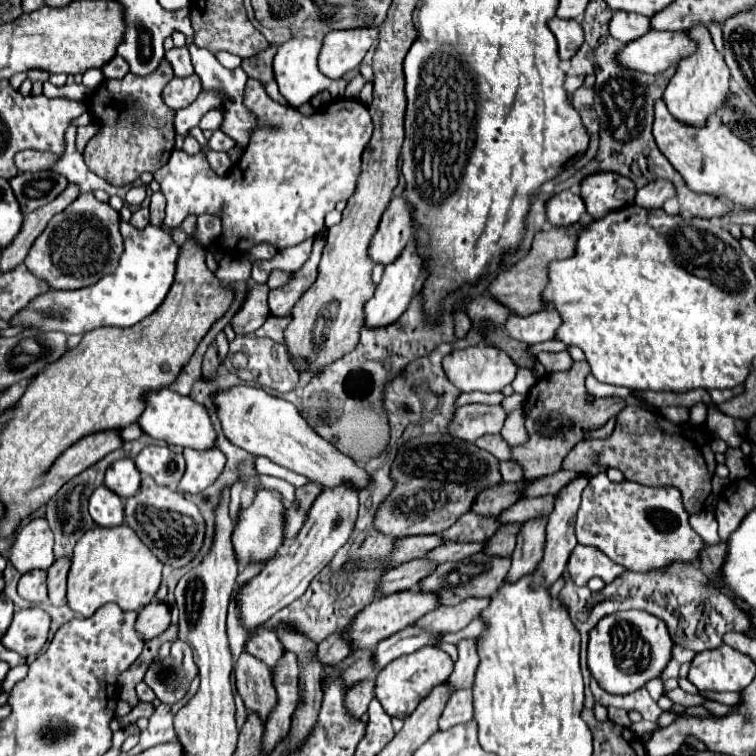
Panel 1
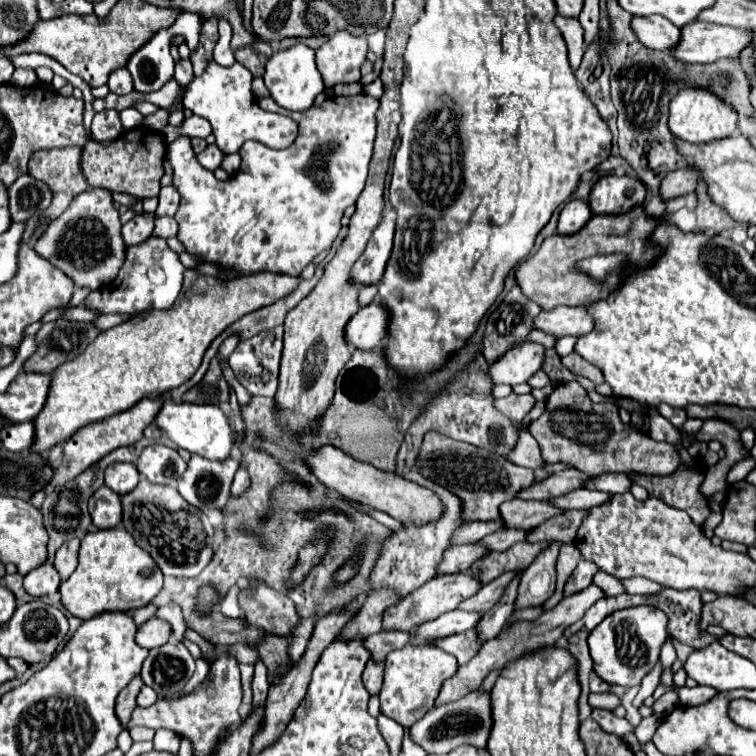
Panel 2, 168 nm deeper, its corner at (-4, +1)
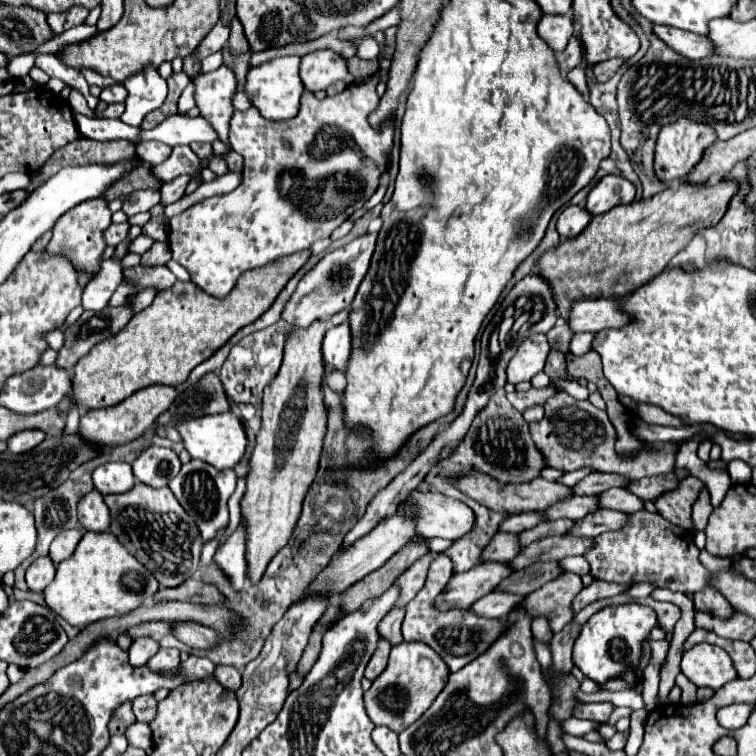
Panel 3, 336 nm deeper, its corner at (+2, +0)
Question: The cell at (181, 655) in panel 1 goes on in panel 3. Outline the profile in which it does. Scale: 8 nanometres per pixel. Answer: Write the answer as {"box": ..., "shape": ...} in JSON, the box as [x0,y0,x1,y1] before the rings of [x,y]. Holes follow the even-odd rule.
{"box":[147,649,179,671],"shape":[[[159,649],[147,665],[153,671],[175,671],[179,667],[179,649]]]}

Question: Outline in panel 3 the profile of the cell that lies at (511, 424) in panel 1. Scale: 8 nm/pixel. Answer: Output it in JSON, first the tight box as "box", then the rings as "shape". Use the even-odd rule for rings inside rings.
{"box":[655,477,705,529],"shape":[[[687,477],[685,481],[681,481],[681,485],[675,491],[663,493],[661,497],[657,497],[655,507],[673,525],[677,525],[681,529],[691,529],[693,527],[691,507],[697,501],[703,487],[705,485],[699,479]]]}

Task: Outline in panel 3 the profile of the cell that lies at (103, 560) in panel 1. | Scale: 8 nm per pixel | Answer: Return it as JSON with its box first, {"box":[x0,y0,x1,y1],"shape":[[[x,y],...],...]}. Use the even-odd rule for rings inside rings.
{"box":[43,533,157,627],"shape":[[[85,533],[75,553],[61,561],[53,583],[43,591],[45,603],[73,627],[87,627],[95,621],[125,615],[141,607],[157,593],[157,579],[113,537],[105,533]]]}

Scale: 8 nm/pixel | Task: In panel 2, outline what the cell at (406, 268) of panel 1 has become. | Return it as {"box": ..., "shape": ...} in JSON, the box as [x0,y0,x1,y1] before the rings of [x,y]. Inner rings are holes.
{"box":[345,302,391,350],"shape":[[[371,302],[349,320],[345,328],[347,342],[361,350],[379,348],[387,340],[389,320],[391,314],[387,312],[387,308],[383,308],[381,302]]]}

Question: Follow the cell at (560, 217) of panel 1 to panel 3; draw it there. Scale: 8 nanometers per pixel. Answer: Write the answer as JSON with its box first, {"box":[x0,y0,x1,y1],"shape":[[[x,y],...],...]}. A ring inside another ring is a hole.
{"box":[557,205,591,239],"shape":[[[569,205],[567,209],[563,209],[563,213],[557,219],[557,231],[561,239],[571,239],[571,237],[577,237],[587,227],[589,221],[591,221],[591,215],[587,213],[587,209]]]}

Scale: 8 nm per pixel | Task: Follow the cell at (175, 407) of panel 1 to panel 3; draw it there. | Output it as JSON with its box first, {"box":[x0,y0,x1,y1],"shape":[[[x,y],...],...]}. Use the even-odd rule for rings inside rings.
{"box":[177,411,249,471],"shape":[[[231,411],[219,413],[219,415],[205,415],[205,417],[189,419],[181,425],[177,425],[177,431],[181,433],[185,449],[191,453],[193,459],[201,459],[201,461],[205,461],[205,463],[209,463],[221,471],[233,469],[243,459],[247,445],[249,445],[243,419]]]}

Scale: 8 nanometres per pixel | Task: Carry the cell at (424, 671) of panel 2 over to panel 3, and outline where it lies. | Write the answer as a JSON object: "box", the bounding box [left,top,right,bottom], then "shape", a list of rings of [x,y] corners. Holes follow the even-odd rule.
{"box":[363,641,449,733],"shape":[[[403,641],[399,645],[393,645],[387,669],[373,681],[371,689],[365,691],[363,697],[369,719],[375,725],[383,725],[393,729],[395,733],[401,733],[431,707],[435,697],[445,687],[447,677],[449,677],[449,669],[445,661],[429,645],[421,641],[413,641],[413,643]]]}

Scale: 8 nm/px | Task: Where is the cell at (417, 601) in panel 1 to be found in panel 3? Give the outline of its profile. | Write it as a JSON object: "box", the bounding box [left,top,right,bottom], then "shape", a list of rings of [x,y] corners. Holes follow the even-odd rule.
{"box":[441,561,513,609],"shape":[[[485,561],[465,573],[453,575],[441,595],[441,609],[469,609],[473,601],[495,591],[509,573],[513,573],[513,569],[509,569],[507,563]]]}

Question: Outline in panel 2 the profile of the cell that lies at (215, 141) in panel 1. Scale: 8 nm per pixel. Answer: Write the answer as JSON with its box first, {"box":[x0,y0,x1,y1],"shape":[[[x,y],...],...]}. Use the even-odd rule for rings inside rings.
{"box":[197,144,223,170],"shape":[[[209,144],[201,154],[197,154],[197,160],[201,160],[201,164],[209,170],[215,170],[221,160],[223,160],[223,152],[219,152],[219,146],[217,144]]]}

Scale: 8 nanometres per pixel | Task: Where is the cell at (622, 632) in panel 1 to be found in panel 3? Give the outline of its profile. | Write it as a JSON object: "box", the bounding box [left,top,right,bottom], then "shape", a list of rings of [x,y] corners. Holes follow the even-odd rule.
{"box":[573,603,657,683],"shape":[[[639,603],[611,605],[597,611],[583,627],[573,647],[573,663],[581,669],[581,673],[595,683],[605,683],[615,679],[635,667],[641,657],[641,643],[657,625],[655,611],[651,607]]]}

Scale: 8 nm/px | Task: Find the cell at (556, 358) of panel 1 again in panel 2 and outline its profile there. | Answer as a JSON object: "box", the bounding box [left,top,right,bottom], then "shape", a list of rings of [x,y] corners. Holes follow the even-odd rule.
{"box":[561,352,605,384],"shape":[[[571,352],[571,354],[563,356],[563,358],[561,358],[561,362],[563,362],[563,366],[565,366],[565,368],[569,368],[573,374],[579,374],[579,376],[589,378],[593,384],[603,384],[603,382],[605,382],[605,380],[603,380],[601,370],[599,370],[599,368],[595,368],[593,364],[589,364],[587,360],[583,360],[583,358],[581,358],[579,354],[575,354],[575,352]]]}

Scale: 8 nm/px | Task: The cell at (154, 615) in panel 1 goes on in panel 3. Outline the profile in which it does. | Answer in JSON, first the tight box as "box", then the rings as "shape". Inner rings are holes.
{"box":[129,637,159,667],"shape":[[[139,637],[139,639],[133,639],[131,647],[129,647],[129,663],[133,667],[141,667],[141,665],[147,665],[149,657],[153,657],[153,653],[157,653],[159,649],[159,643],[153,641],[151,637]]]}

